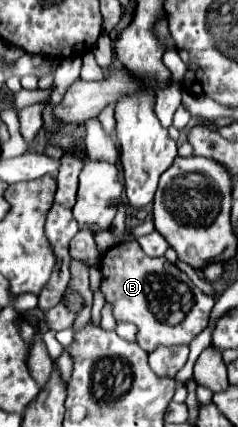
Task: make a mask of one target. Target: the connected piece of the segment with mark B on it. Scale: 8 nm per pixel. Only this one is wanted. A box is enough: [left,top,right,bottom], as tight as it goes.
[100,241,214,353]

